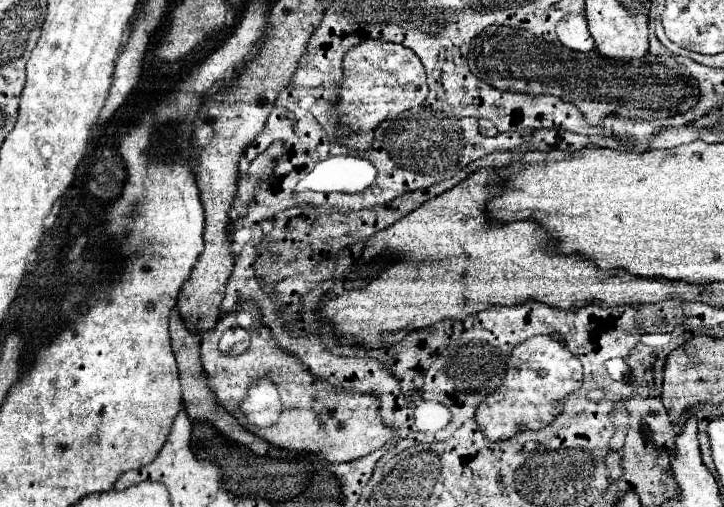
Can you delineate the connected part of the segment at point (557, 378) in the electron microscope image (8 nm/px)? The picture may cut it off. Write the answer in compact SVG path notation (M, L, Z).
M537 335L517 345L505 367L501 385L489 393L475 411L475 423L491 443L509 441L519 431L539 431L551 425L555 417L563 413L565 397L575 393L583 383L581 361L563 343L547 335Z

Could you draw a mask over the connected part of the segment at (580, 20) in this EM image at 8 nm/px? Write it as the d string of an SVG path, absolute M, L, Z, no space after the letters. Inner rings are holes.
M571 13L571 15L563 17L557 23L557 37L569 49L583 51L583 53L593 49L593 39L587 29L585 13Z

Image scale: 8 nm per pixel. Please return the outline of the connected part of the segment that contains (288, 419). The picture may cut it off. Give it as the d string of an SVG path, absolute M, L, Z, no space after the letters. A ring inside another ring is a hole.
M243 303L239 311L227 313L223 319L219 319L213 331L203 333L201 341L203 371L207 375L209 387L213 389L219 407L225 407L225 411L237 417L241 425L245 425L253 435L265 439L267 443L287 451L315 453L327 463L347 463L359 459L383 447L391 439L393 431L383 425L379 415L379 401L373 395L359 395L333 389L329 383L311 377L311 373L307 373L305 367L293 355L277 347L277 341L273 339L271 331L259 323L259 317L261 313L253 303ZM231 327L247 329L251 335L249 349L237 357L227 357L217 349L223 331ZM263 377L271 379L277 385L283 401L283 413L275 425L267 429L257 429L243 421L239 405L245 393L249 391L249 383L255 383Z

